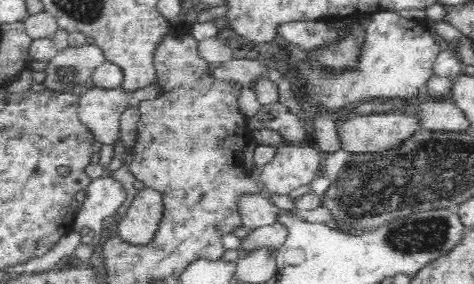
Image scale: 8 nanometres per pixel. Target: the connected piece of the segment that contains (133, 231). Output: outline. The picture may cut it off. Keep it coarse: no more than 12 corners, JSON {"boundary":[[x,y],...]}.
{"boundary":[[138,191],[117,235],[152,243],[164,214],[161,193]]}

